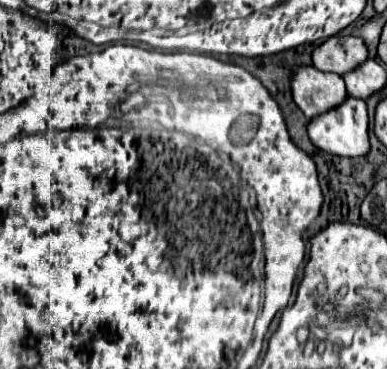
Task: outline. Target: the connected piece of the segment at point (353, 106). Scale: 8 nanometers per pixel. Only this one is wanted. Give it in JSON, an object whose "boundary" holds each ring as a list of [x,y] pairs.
{"boundary":[[[348,98],[342,106],[310,120],[308,124],[308,134],[310,140],[316,148],[328,152],[328,154],[336,154],[336,156],[346,156],[346,158],[360,158],[366,156],[370,152],[370,134],[368,134],[368,108],[364,100],[356,100],[356,98]]]}

